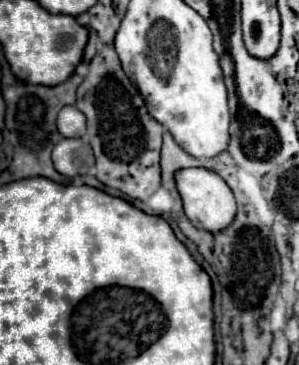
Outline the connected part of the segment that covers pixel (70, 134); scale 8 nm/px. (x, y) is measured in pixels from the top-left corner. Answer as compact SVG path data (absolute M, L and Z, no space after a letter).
M64 106L58 112L58 132L66 138L82 138L86 134L86 116L74 106Z

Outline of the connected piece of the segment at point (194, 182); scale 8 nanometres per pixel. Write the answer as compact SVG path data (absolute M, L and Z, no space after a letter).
M184 168L176 172L176 184L184 202L184 212L196 228L220 232L222 228L226 228L226 224L230 224L230 220L234 220L236 216L234 194L216 172L210 172L206 168Z

